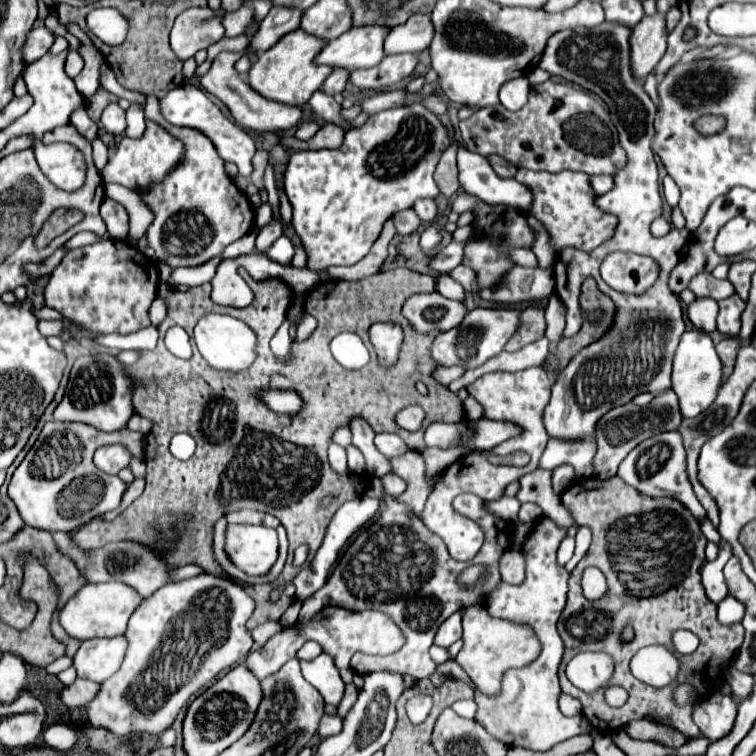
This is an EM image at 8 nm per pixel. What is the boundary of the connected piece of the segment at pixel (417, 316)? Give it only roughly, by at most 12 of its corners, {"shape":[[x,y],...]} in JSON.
{"shape":[[412,294],[402,314],[420,332],[456,328],[464,302]]}

